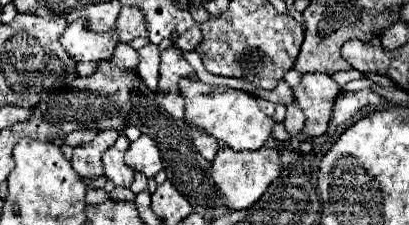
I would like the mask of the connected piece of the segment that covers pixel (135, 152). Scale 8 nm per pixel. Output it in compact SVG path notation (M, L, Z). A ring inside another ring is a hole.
M141 135L137 141L133 141L125 153L125 165L135 173L143 173L147 179L155 177L163 169L155 141L147 135Z

